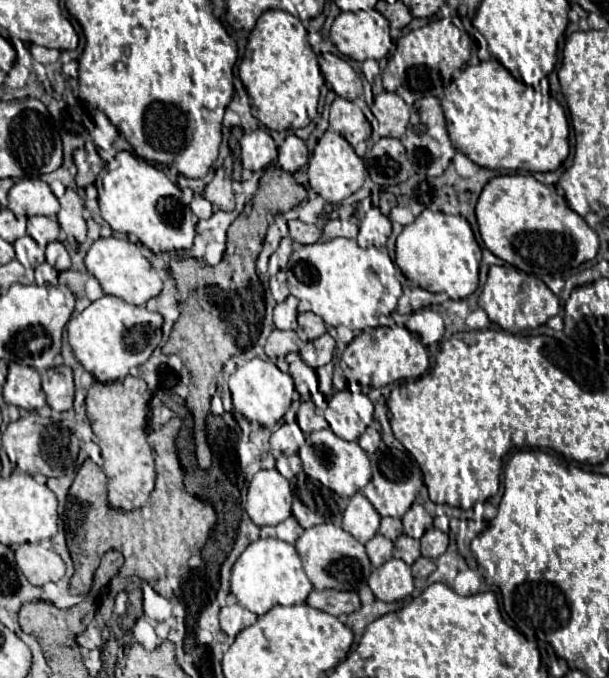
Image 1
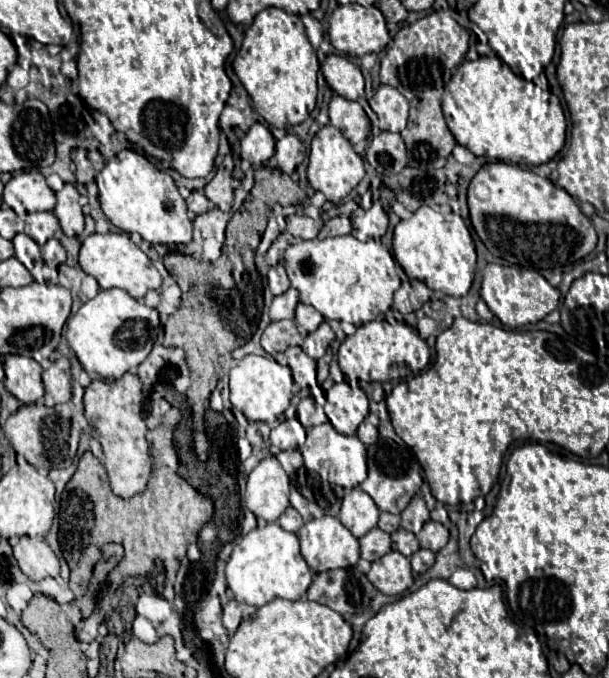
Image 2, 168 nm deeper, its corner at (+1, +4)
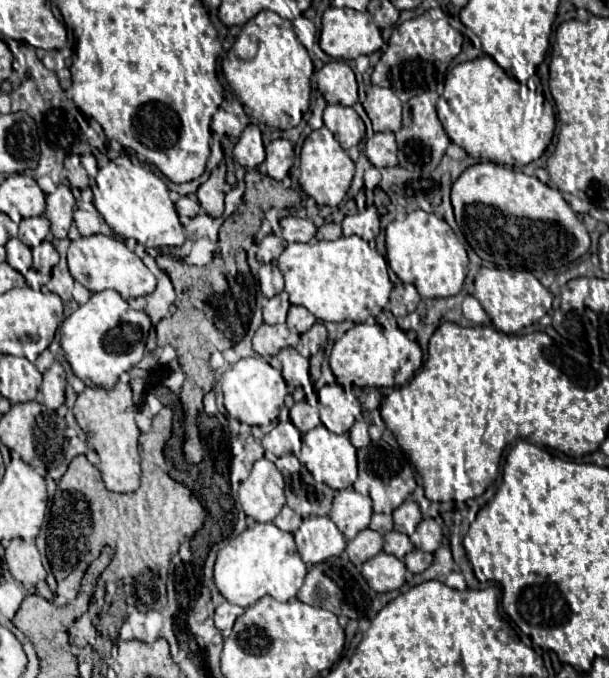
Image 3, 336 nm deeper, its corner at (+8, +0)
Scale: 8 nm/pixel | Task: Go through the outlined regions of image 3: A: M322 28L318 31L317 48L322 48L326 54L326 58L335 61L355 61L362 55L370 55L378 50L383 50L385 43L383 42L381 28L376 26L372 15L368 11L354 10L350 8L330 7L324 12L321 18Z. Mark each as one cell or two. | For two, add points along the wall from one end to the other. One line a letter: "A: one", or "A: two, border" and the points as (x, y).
A: one

